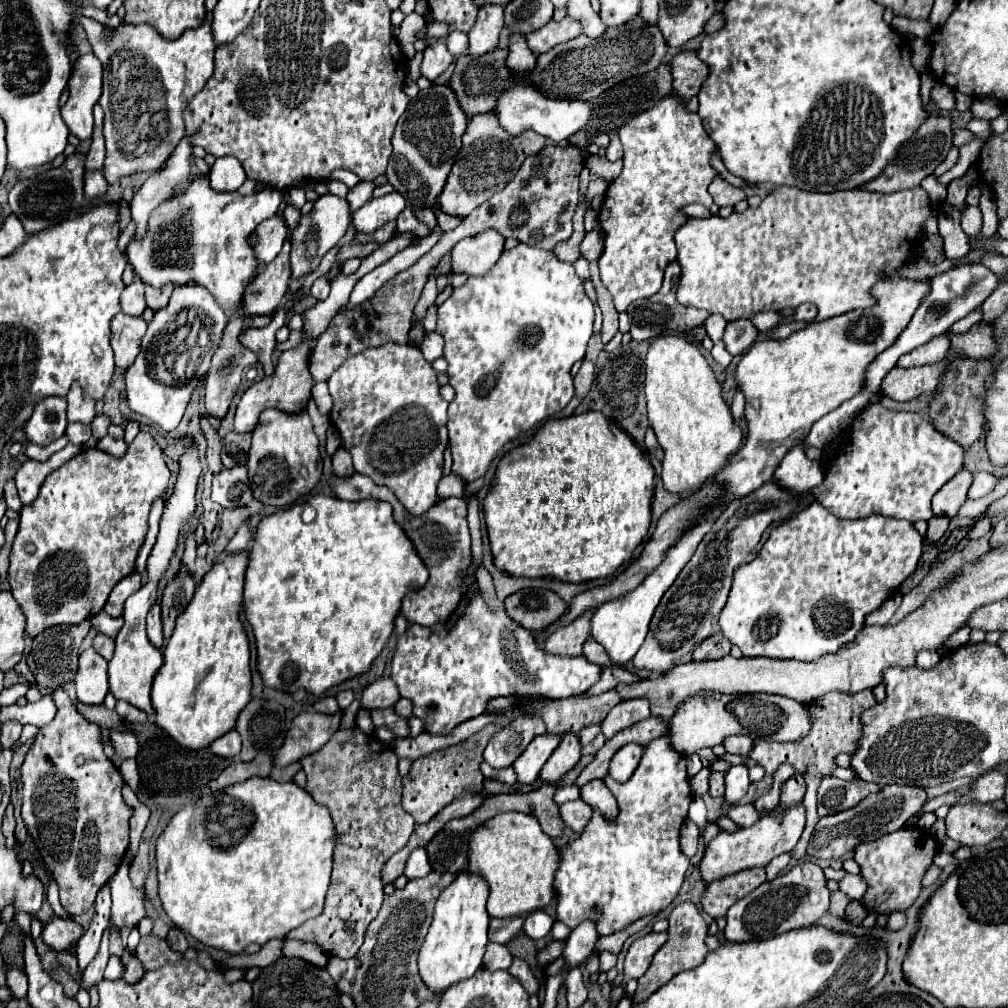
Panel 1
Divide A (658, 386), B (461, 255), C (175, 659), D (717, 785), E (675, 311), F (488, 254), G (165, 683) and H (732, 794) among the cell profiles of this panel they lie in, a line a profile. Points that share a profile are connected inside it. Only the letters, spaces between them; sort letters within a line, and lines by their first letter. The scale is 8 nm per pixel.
A
B F
C G
D
E
H

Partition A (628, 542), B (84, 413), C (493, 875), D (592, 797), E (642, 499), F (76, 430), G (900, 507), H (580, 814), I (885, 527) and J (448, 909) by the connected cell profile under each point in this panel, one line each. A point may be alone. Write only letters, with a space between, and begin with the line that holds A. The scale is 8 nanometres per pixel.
A E
B
C
D
F
G
H
I
J

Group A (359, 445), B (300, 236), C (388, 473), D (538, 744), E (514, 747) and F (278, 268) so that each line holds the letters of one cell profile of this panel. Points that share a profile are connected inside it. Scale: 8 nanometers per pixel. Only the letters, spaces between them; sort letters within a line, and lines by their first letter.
A C
B
D
E
F

